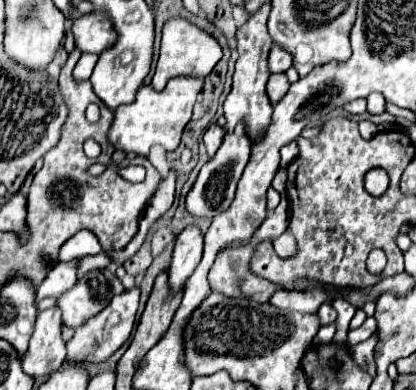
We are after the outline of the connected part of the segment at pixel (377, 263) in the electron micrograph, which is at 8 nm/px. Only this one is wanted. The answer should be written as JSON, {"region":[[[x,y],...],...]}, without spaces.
{"region":[[[372,250],[367,258],[366,264],[368,270],[373,274],[379,274],[384,269],[387,263],[387,257],[383,250]]]}

